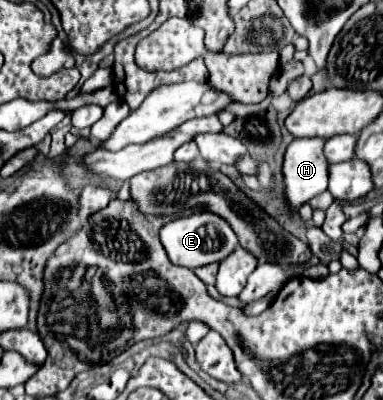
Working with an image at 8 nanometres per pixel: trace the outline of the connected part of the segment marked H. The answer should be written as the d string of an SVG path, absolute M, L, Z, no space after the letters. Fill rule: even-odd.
M297 138L289 144L283 162L287 200L291 206L301 206L313 196L327 190L329 162L323 154L323 138Z

